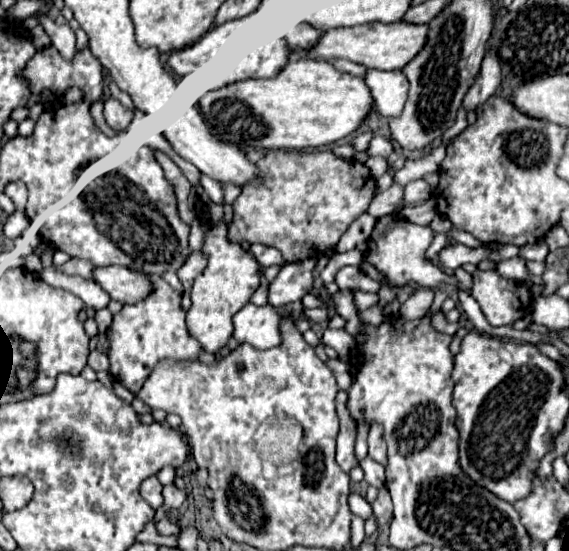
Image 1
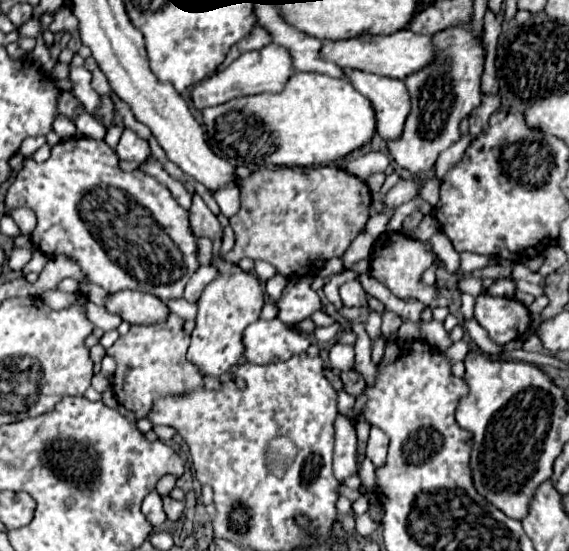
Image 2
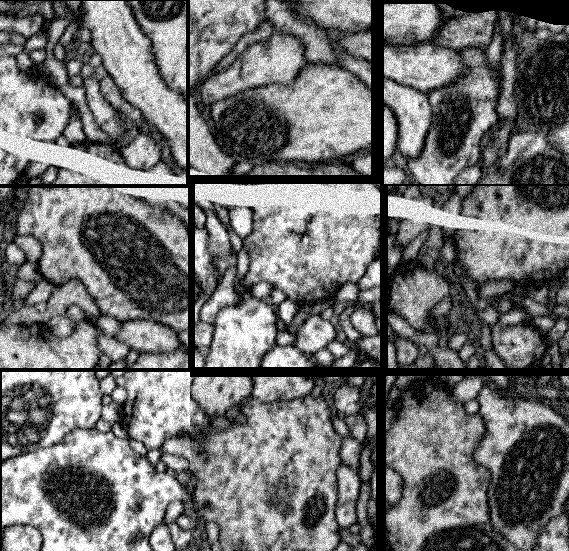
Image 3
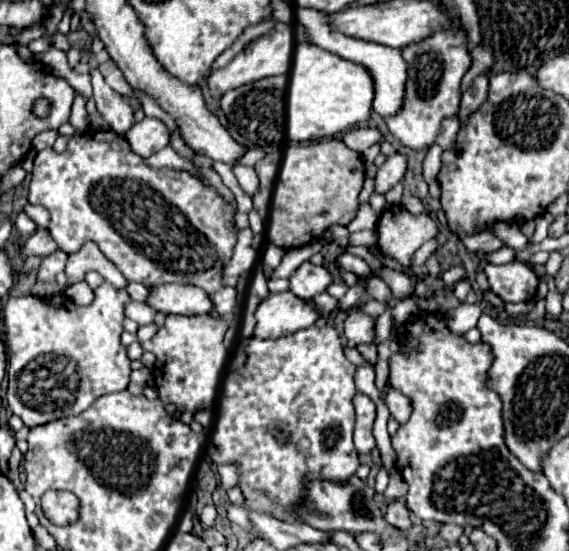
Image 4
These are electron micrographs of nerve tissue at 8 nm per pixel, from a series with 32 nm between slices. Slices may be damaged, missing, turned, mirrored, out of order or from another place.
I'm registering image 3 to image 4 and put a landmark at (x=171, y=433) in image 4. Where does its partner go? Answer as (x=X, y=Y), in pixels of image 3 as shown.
(x=136, y=471)

